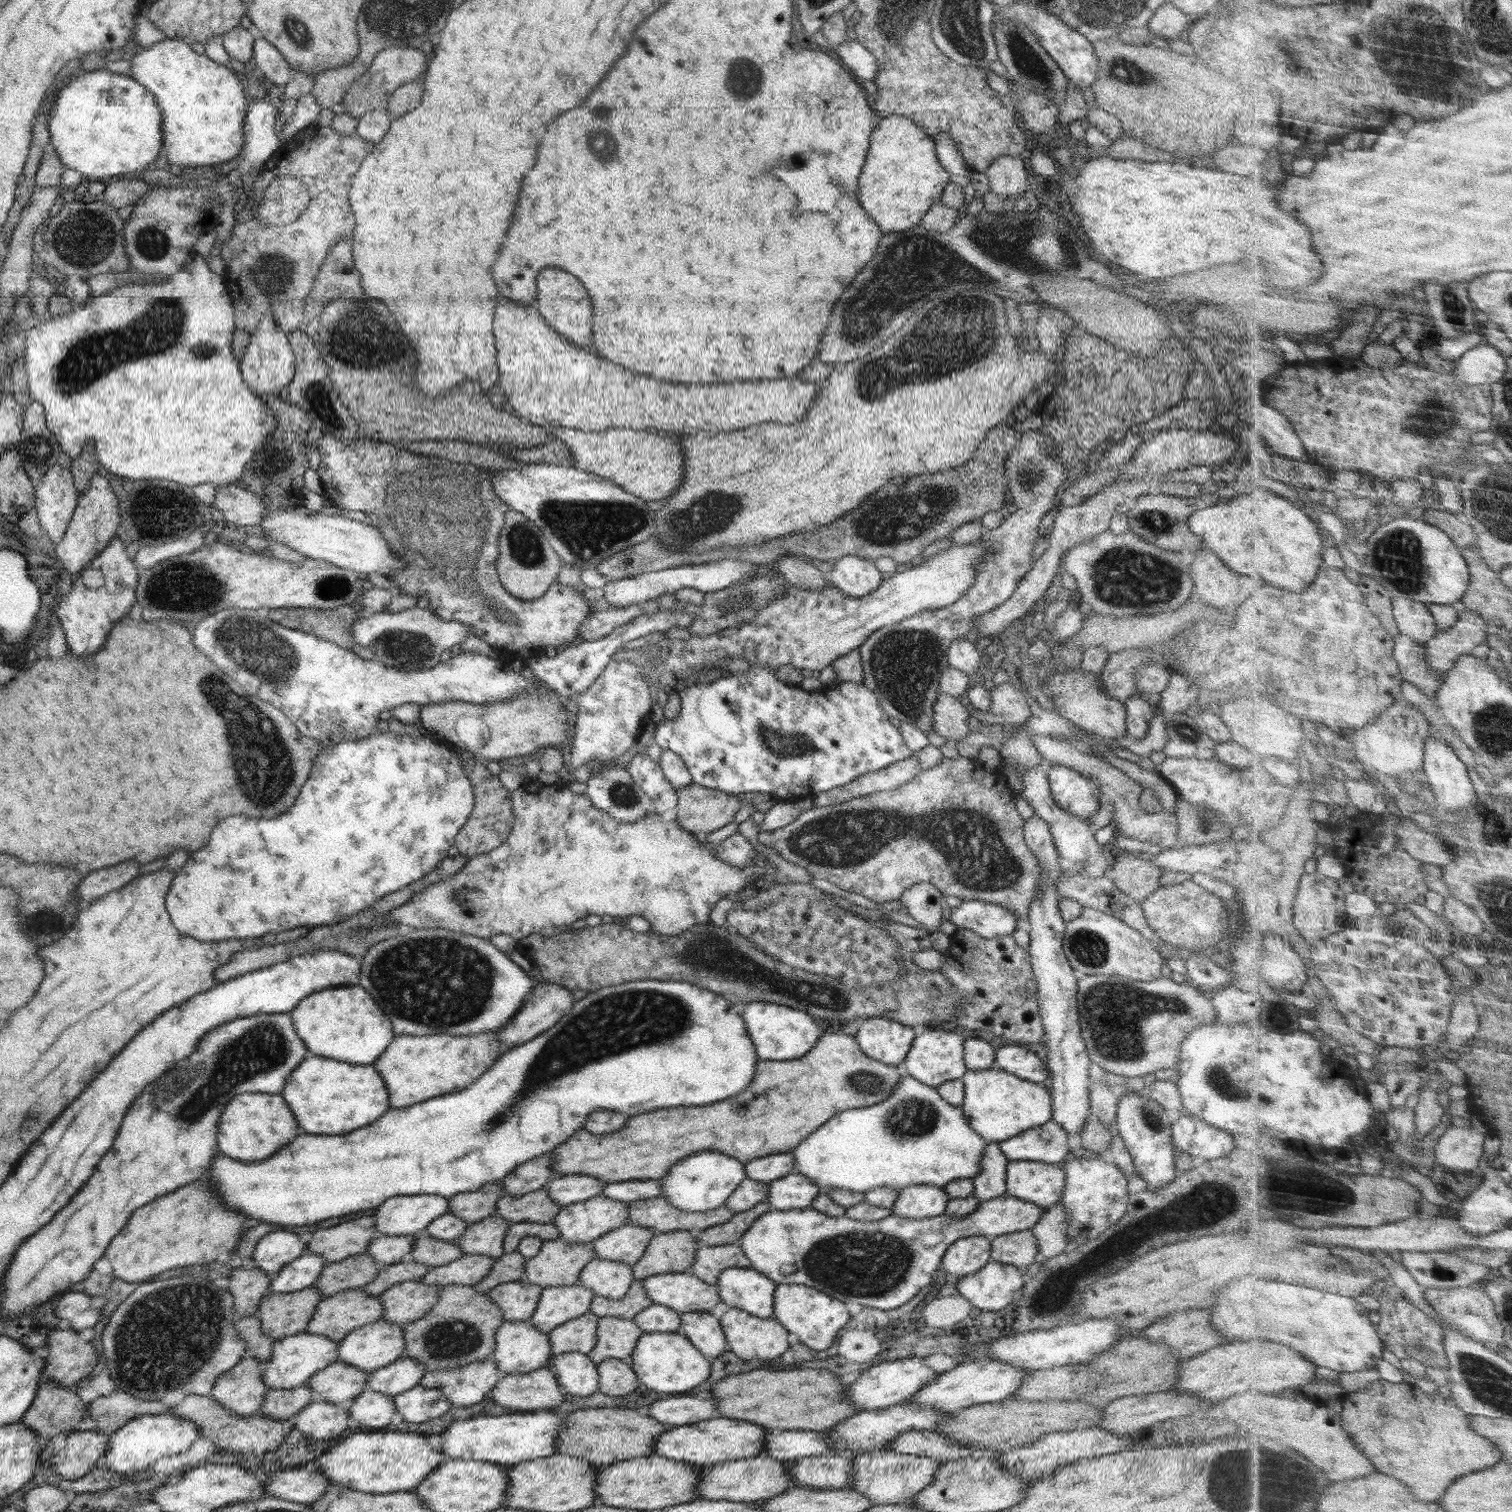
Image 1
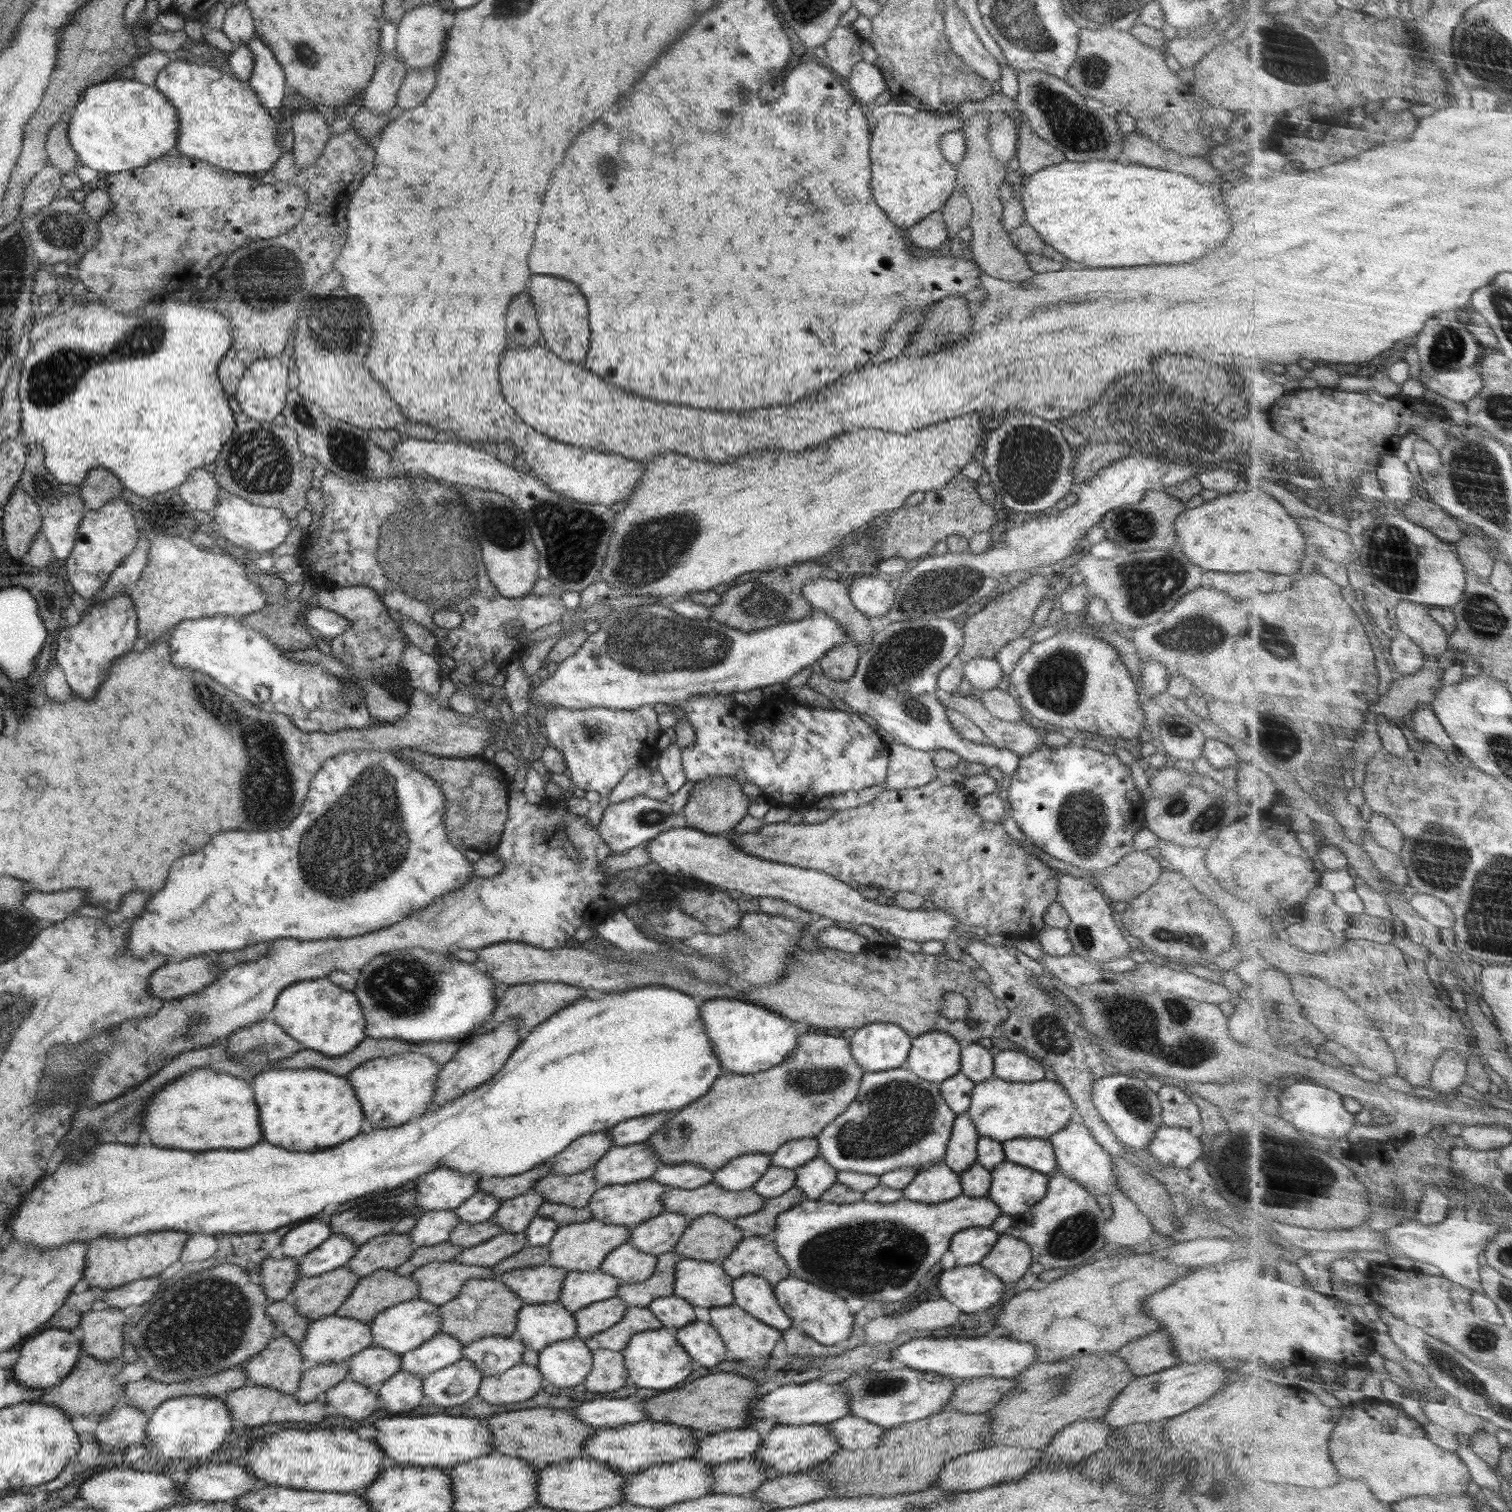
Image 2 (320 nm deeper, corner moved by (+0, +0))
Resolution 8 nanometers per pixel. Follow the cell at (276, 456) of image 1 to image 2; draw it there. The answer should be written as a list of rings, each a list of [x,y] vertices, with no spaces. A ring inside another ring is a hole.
[[[235,396],[229,399],[229,407],[236,425],[214,462],[216,482],[226,488],[226,492],[240,496],[254,506],[278,508],[289,520],[296,518],[308,503],[306,494],[313,487],[312,472],[316,460],[300,452],[297,434],[290,427],[246,417]]]

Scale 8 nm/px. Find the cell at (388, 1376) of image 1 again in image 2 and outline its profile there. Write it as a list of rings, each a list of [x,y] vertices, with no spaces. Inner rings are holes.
[[[439,1332],[416,1350],[410,1350],[401,1356],[400,1372],[408,1372],[423,1379],[436,1370],[462,1360],[464,1348],[454,1336]]]

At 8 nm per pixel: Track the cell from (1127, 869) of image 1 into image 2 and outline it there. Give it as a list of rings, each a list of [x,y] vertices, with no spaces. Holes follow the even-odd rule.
[[[1133,851],[1116,865],[1094,875],[1092,881],[1111,903],[1129,902],[1158,881],[1163,870],[1152,856]]]

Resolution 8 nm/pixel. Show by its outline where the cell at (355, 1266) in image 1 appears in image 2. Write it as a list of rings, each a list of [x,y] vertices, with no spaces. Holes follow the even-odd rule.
[[[409,1233],[378,1235],[357,1247],[346,1268],[359,1277],[378,1269],[394,1270],[413,1255],[414,1249]]]

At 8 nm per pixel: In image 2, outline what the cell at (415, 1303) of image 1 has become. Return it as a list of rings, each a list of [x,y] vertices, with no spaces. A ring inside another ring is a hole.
[[[454,1260],[426,1263],[411,1276],[419,1286],[418,1298],[427,1300],[437,1307],[456,1298],[467,1280],[495,1278],[491,1267],[463,1265]]]

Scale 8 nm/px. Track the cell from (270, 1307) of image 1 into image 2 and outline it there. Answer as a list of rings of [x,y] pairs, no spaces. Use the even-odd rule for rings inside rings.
[[[340,1267],[316,1276],[300,1276],[294,1283],[290,1299],[296,1312],[310,1322],[334,1315],[350,1296],[360,1277]]]

